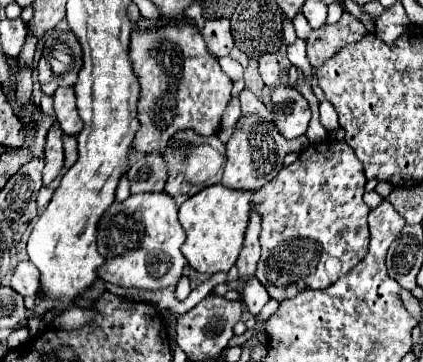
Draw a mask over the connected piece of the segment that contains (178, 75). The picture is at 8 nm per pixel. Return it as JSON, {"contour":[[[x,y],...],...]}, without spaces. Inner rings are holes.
{"contour":[[[189,23],[165,25],[155,31],[135,29],[131,37],[131,61],[141,81],[141,95],[139,95],[139,105],[137,105],[141,129],[133,141],[135,149],[145,151],[145,153],[163,153],[171,135],[175,135],[181,129],[195,129],[201,135],[213,135],[219,131],[223,109],[231,99],[233,81],[223,73],[217,57],[209,55],[207,45],[195,25],[189,25]]]}

